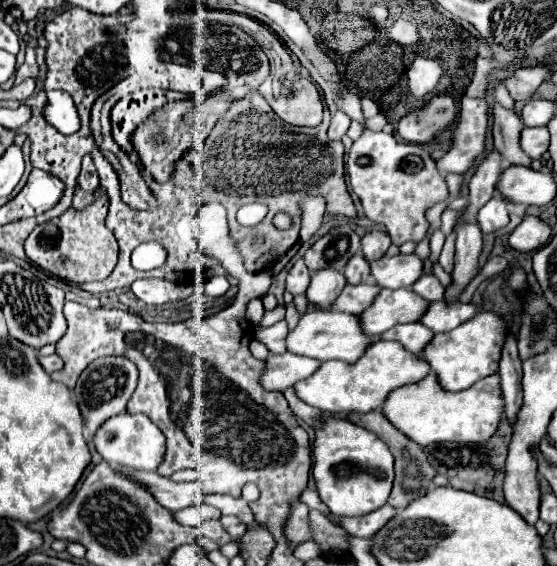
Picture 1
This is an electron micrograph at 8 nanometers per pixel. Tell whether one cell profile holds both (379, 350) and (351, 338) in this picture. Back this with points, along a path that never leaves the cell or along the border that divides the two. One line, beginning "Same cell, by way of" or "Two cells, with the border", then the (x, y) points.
Two cells, with the border (321, 362), (340, 360), (351, 364), (356, 363), (362, 356), (362, 353), (370, 346), (370, 343), (373, 343), (374, 339)

